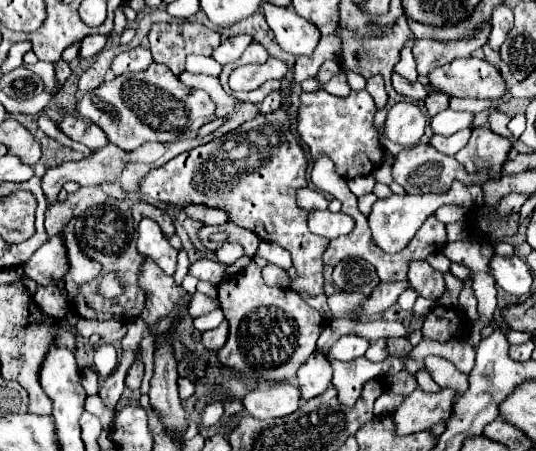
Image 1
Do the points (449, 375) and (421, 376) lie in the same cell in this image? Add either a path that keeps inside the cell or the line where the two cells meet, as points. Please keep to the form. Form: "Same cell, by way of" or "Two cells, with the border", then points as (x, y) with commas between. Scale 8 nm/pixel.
Two cells, with the border (425, 369), (430, 372), (432, 379), (441, 388)

